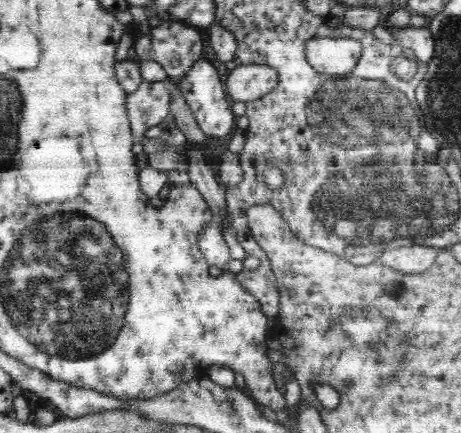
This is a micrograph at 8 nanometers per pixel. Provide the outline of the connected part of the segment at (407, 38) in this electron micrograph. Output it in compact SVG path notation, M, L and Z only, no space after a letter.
M408 25L403 28L392 28L391 32L398 44L411 49L421 62L427 64L433 59L436 42L434 42L429 28L417 28Z

